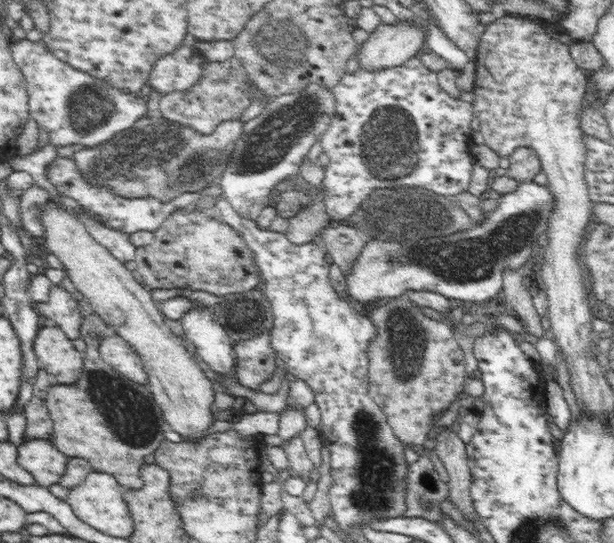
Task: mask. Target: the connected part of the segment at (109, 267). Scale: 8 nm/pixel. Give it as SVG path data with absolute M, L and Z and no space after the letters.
M48 200L44 206L40 206L40 221L44 225L43 239L46 242L50 254L54 254L63 264L63 270L73 282L75 288L84 295L91 305L93 312L100 316L111 328L116 329L118 334L126 343L137 352L142 360L144 371L148 376L147 384L152 391L155 403L162 411L164 420L172 428L172 431L182 435L184 440L196 442L207 436L207 431L214 424L214 414L210 406L214 404L214 393L217 390L213 380L208 379L201 366L196 362L190 352L166 326L165 316L154 306L151 292L147 292L143 285L138 283L131 271L124 263L115 259L106 247L100 245L86 231L86 226L80 220L62 206Z

